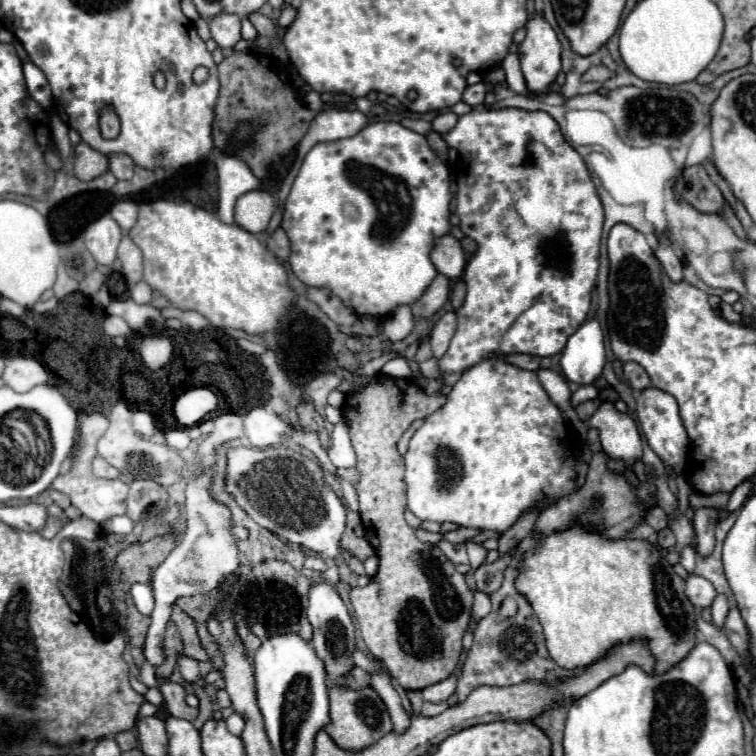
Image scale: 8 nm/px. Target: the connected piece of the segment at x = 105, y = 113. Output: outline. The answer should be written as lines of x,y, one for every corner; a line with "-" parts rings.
111,109
101,111
101,133
103,137
109,137
109,139
119,135
119,119

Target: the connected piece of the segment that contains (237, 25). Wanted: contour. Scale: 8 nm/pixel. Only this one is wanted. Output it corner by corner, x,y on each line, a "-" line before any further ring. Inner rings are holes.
221,15
209,21
211,37
221,49
233,49
241,39
241,19
237,15

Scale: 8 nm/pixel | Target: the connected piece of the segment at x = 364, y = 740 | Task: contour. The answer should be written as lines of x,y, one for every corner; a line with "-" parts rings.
337,685
329,689
329,701
331,701
331,711
329,711
331,721
329,725
325,725
325,731
343,749
365,749
373,745
373,741
381,739
385,733
393,731
387,707
373,687
363,687
359,691
353,691
345,685

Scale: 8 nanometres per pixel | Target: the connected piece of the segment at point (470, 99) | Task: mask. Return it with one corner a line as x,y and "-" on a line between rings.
483,83
469,85
469,87
463,91
463,101
465,101
467,105
471,105
471,107
481,105
481,103
483,103
483,99
485,99
485,93
487,93
487,89
485,89
485,85
483,85

